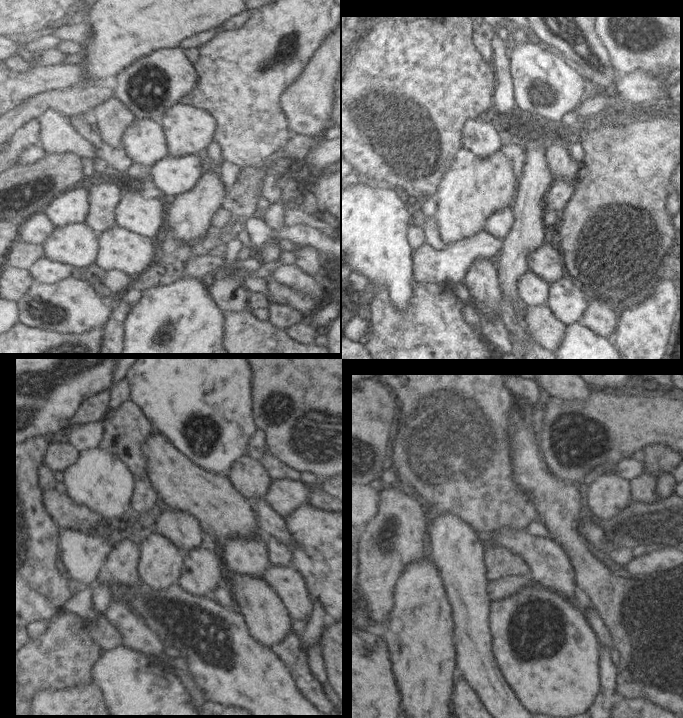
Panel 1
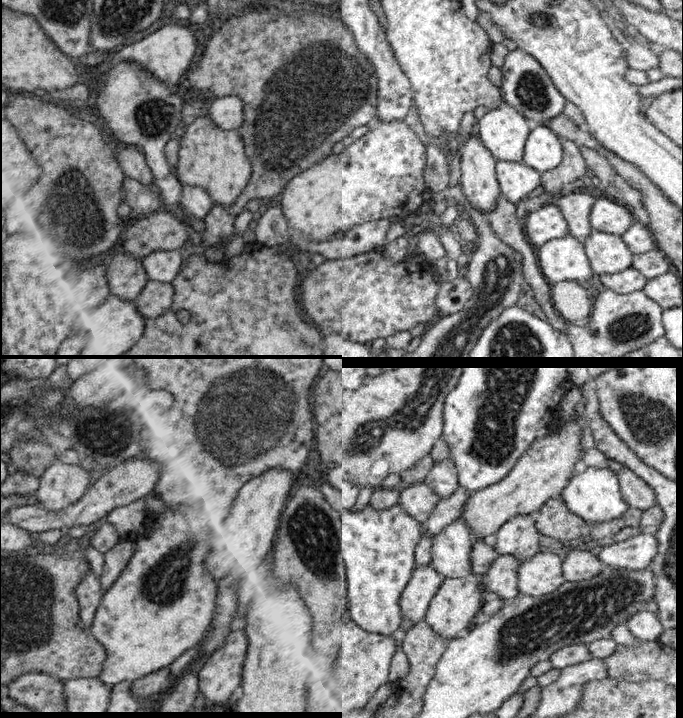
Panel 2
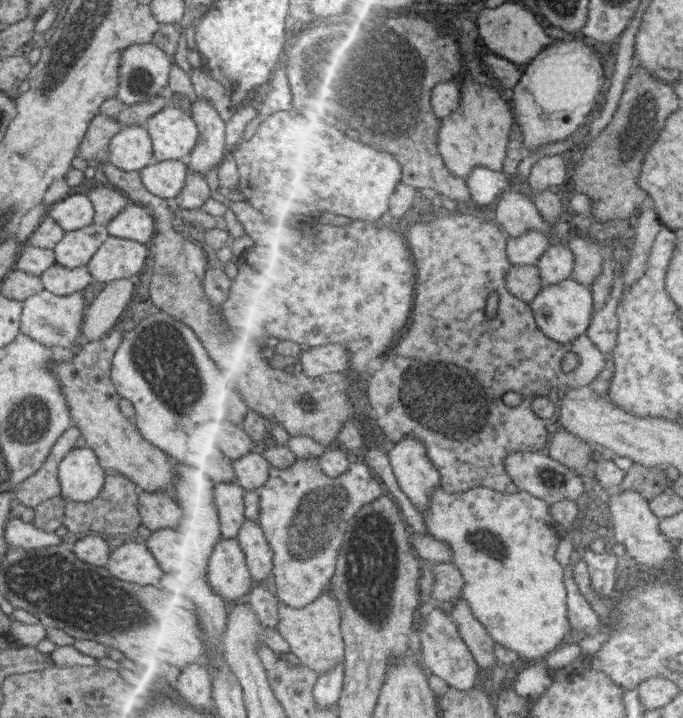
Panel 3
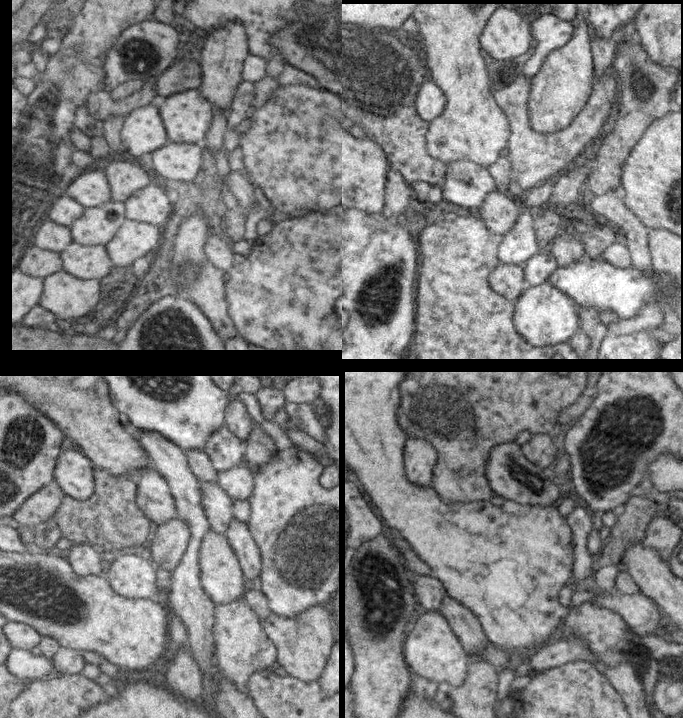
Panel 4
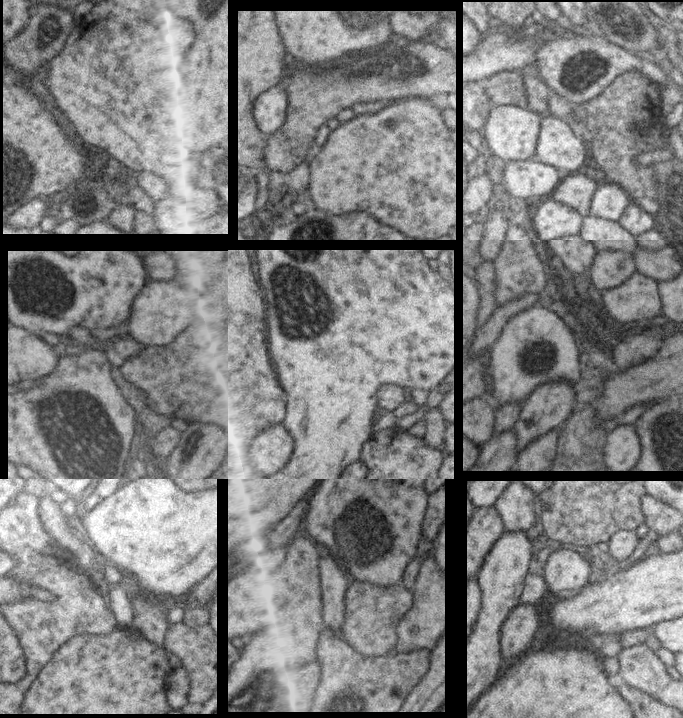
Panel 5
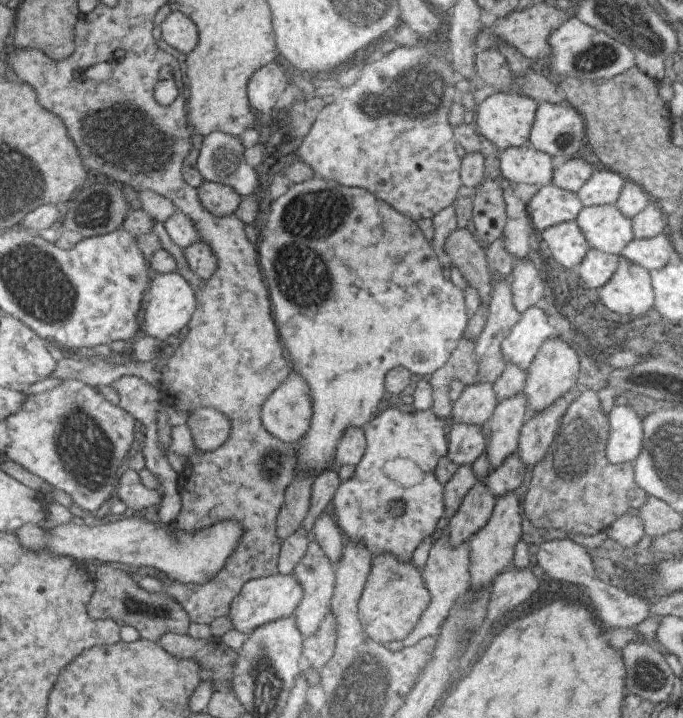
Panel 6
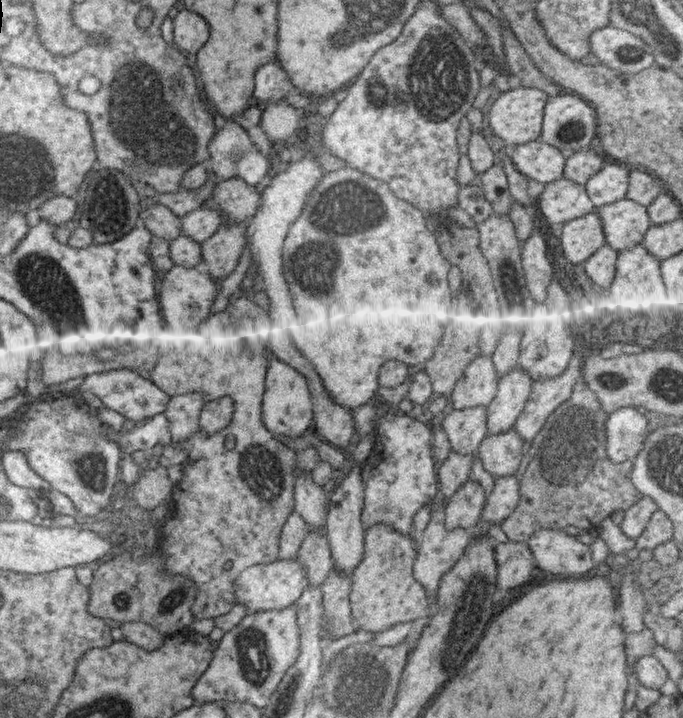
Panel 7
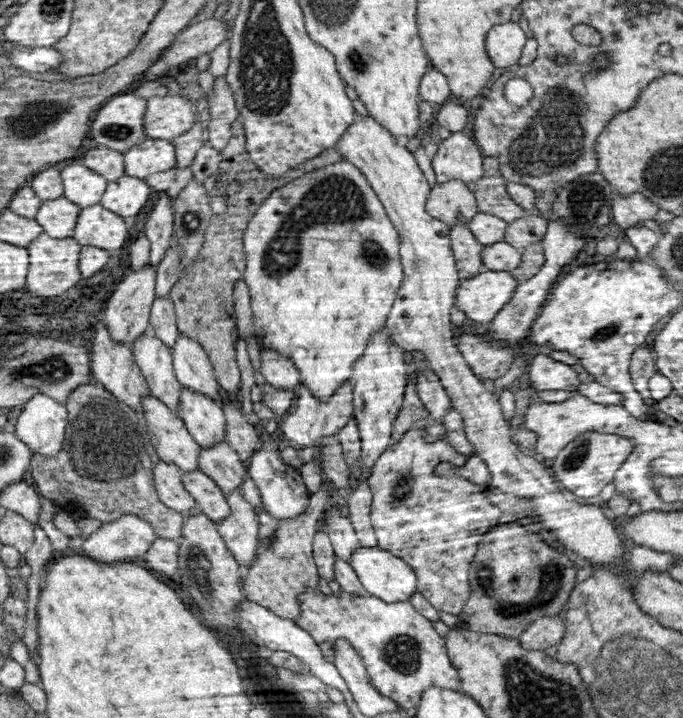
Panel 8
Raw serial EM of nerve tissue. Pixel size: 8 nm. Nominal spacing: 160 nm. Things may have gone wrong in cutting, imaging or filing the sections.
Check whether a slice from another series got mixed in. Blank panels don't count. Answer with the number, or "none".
none

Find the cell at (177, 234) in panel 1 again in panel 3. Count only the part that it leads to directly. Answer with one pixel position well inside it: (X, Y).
(209, 152)

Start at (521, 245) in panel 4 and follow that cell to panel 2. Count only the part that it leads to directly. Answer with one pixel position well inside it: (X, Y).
(162, 267)

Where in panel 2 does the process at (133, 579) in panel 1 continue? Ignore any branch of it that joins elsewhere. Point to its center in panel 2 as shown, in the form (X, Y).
(579, 566)

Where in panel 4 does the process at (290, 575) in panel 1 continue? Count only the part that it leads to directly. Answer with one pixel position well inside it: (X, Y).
(238, 535)

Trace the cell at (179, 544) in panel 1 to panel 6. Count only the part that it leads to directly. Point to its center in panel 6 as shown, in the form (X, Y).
(535, 438)

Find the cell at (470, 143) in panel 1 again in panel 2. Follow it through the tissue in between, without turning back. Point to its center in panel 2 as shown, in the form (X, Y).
(227, 113)

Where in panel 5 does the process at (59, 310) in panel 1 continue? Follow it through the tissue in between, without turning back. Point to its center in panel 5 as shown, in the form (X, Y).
(638, 299)

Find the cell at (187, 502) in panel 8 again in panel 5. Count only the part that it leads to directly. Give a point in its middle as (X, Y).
(502, 577)

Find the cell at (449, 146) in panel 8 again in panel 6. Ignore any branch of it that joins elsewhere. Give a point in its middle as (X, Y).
(221, 159)

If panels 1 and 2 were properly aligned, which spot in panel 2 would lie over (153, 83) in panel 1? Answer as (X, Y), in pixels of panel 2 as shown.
(529, 94)

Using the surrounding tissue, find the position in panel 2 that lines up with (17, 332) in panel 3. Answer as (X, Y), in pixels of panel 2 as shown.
(665, 330)

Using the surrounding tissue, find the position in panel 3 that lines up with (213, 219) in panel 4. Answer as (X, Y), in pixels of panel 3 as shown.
(199, 235)

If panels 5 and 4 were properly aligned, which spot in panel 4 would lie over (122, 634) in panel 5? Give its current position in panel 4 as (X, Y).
(551, 660)

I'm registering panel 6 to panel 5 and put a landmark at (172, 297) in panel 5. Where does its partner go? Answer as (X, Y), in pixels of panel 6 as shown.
(165, 295)

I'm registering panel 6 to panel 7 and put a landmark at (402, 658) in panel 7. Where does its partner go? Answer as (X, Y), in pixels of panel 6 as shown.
(411, 658)

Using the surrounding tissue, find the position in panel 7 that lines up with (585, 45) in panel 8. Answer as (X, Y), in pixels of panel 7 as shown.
(113, 26)

